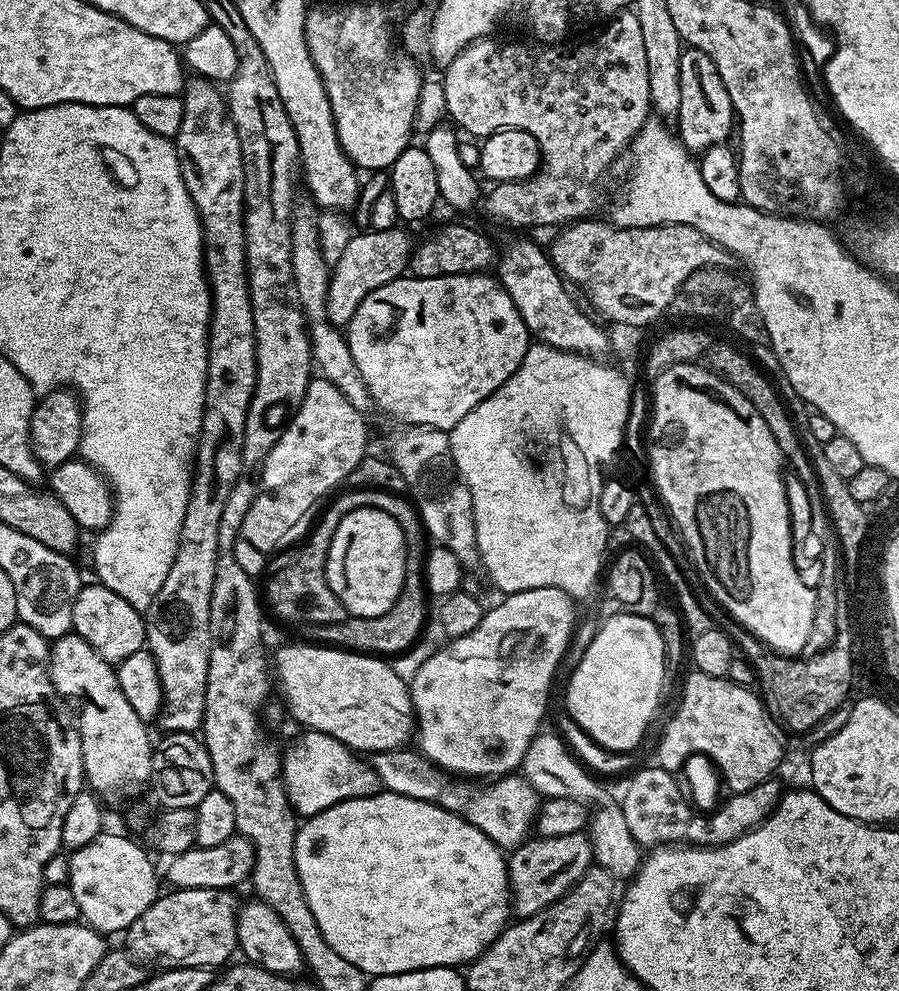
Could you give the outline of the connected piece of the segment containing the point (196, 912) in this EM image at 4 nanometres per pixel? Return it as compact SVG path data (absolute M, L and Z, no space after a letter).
M177 888L165 891L157 896L146 914L134 918L134 922L128 927L128 953L135 960L156 970L182 966L216 970L227 965L233 959L232 951L235 953L238 948L236 894L226 888Z

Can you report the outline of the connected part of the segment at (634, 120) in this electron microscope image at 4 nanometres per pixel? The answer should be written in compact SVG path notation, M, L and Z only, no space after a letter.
M625 10L617 12L615 16L607 21L608 24L593 40L584 40L581 44L572 44L569 48L564 46L549 46L539 42L532 44L503 44L497 38L485 38L475 40L473 44L467 44L458 55L456 55L443 69L442 83L444 85L444 107L447 115L452 116L451 123L457 129L465 128L467 135L472 138L483 138L494 134L498 130L526 130L534 142L538 142L540 151L540 167L533 176L527 180L521 180L515 184L496 184L487 189L486 195L482 200L482 209L492 220L497 220L500 224L509 224L512 228L552 228L559 229L577 220L582 220L593 215L592 212L600 203L604 196L600 193L600 179L608 172L608 167L619 158L625 155L626 149L631 145L632 139L642 130L642 126L650 119L650 109L652 99L650 98L650 66L646 66L646 45L642 39L642 25L638 23L635 11Z

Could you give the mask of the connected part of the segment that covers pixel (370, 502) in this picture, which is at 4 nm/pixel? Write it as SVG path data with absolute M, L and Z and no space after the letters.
M366 488L344 490L340 494L341 496L321 514L320 521L313 526L308 541L300 548L300 553L285 568L280 568L272 577L267 577L267 607L269 604L282 619L289 620L292 624L339 624L345 619L344 607L326 582L326 558L330 542L334 538L334 530L338 530L338 522L342 522L346 514L359 508L380 508L390 514L390 518L394 518L400 528L416 528L416 536L426 536L424 525L420 523L420 513L416 511L411 499L403 495L395 492L374 492Z

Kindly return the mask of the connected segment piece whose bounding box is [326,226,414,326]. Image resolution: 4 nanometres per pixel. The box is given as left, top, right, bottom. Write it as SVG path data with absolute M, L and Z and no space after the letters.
M397 226L390 230L360 230L352 235L342 258L338 258L338 262L330 268L326 310L331 324L349 324L362 298L390 282L401 279L409 271L414 240L411 240L402 228Z

